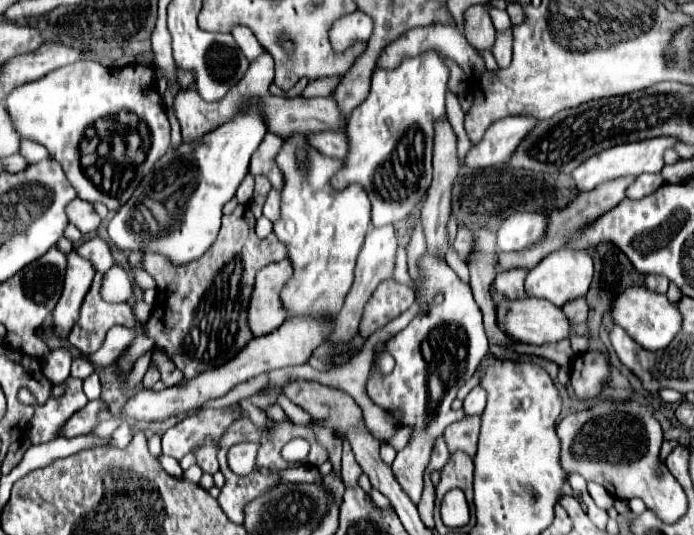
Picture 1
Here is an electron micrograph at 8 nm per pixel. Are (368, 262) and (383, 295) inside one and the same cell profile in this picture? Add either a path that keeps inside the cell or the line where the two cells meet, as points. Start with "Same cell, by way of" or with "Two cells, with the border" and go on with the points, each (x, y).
Two cells, with the border (358, 331), (362, 312), (369, 297), (379, 286), (379, 283), (393, 278)

